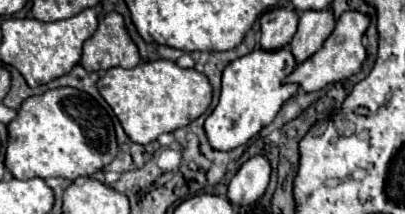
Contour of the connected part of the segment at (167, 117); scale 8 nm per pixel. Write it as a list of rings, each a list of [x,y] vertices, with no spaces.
[[[168,59],[146,61],[132,69],[108,69],[98,81],[98,89],[122,123],[126,135],[140,145],[156,141],[162,133],[186,127],[204,115],[212,103],[212,85],[208,77],[196,69],[182,69]]]

